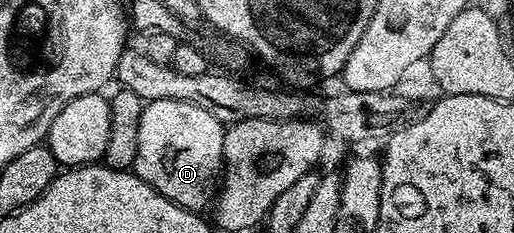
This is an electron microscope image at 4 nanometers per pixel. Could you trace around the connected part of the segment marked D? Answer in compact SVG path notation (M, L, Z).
M160 99L146 102L140 116L140 137L132 170L160 196L172 200L185 210L202 212L215 201L216 191L224 173L224 140L226 130L222 122L202 107L184 100Z

